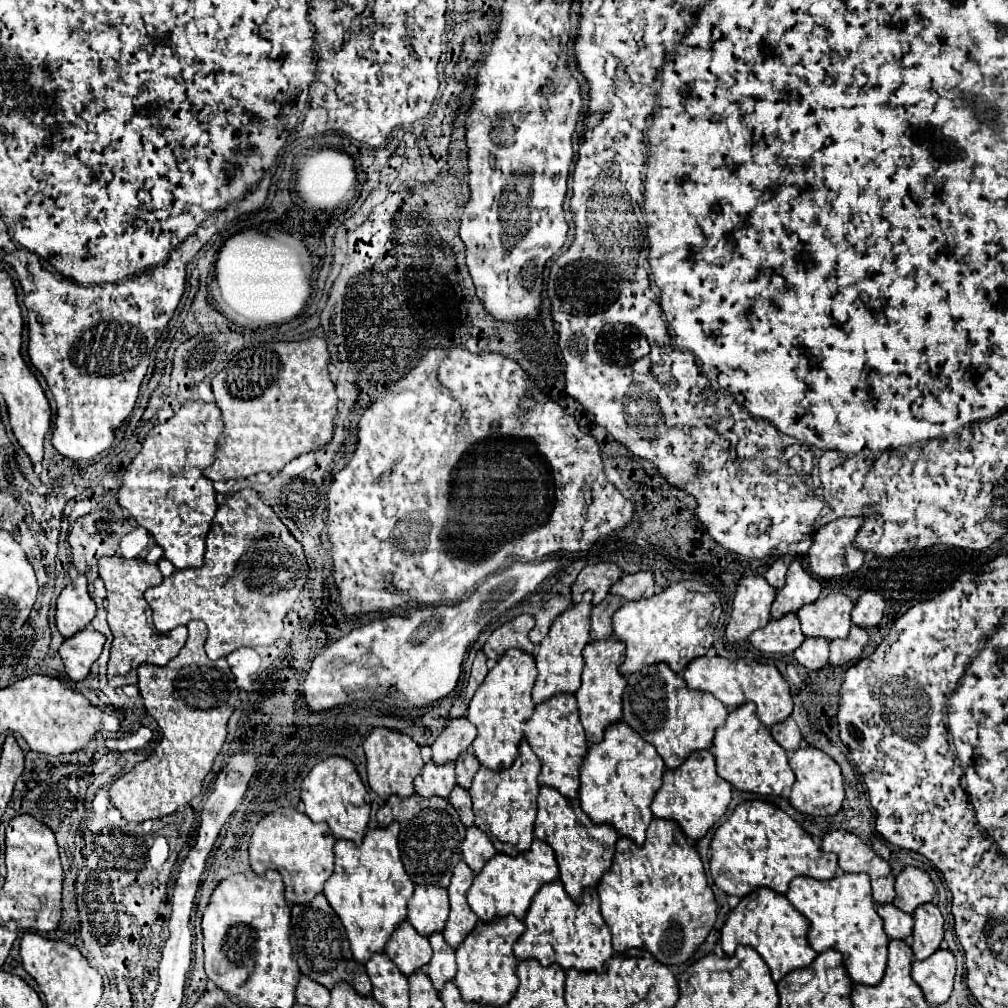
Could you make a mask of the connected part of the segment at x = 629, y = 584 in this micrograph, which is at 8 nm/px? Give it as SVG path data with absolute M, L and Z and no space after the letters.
M635 572L625 574L619 582L615 582L609 590L609 594L621 596L623 600L639 600L639 598L651 598L655 594L655 580L651 572Z

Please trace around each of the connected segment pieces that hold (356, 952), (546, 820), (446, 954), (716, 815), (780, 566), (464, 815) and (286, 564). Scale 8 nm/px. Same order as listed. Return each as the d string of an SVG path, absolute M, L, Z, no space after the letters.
M393 822L387 828L369 830L359 848L353 842L337 840L335 872L325 882L323 894L345 926L353 958L359 964L369 962L371 954L385 952L387 940L407 918L407 900L413 894L413 882L401 862L399 826Z
M543 786L537 806L539 810L535 820L535 838L547 842L555 850L559 880L563 882L563 888L571 896L571 900L579 904L583 890L597 886L599 878L611 868L611 858L615 856L615 844L619 840L619 834L607 824L591 822L591 818L579 808L577 800L561 796L555 788Z
M435 932L429 936L431 948L433 948L433 958L427 964L427 974L433 982L433 988L439 992L447 982L455 980L455 950L445 942L441 932Z
M703 750L703 758L691 754L679 768L667 770L663 774L663 786L655 794L651 810L655 818L675 820L683 830L683 834L691 842L697 842L727 812L729 802L731 802L731 786L717 776L715 758L711 750Z
M781 558L775 560L773 566L765 572L765 580L767 580L773 588L777 588L777 590L783 588L783 586L785 586L785 572L787 572L787 568L789 568L789 566L787 566Z
M455 786L453 792L451 792L449 802L451 802L453 808L459 812L459 818L461 818L461 822L463 822L463 826L465 826L465 828L473 826L475 816L473 816L473 810L471 810L471 796L469 796L469 792L467 792L465 788L461 788L461 786Z
M243 488L235 494L229 494L219 506L207 534L205 564L197 570L175 570L169 578L163 578L159 586L149 588L145 592L145 600L153 610L153 622L159 632L169 632L177 626L189 624L191 620L203 620L209 628L207 656L217 660L229 656L241 646L271 646L283 632L283 618L303 590L307 572L309 566L303 546L287 532L285 524L255 490Z

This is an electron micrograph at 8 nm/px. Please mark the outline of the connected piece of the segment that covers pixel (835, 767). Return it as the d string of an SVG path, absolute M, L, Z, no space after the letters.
M809 746L809 748L799 748L793 758L789 760L791 770L795 772L795 784L791 788L789 802L791 806L801 812L801 814L811 814L811 816L833 816L841 810L843 798L845 798L845 788L843 788L843 776L839 764L827 756L825 752Z

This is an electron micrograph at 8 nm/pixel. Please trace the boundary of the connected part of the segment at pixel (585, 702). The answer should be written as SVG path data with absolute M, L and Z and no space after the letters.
M609 638L609 640L599 640L599 642L589 642L583 650L583 658L585 658L585 666L583 666L583 674L581 674L581 688L575 694L577 704L579 704L579 712L581 712L581 724L585 728L587 734L587 742L589 746L599 744L603 740L603 732L621 720L623 716L623 690L627 686L627 680L621 676L619 666L623 660L623 642L619 642L617 638Z

